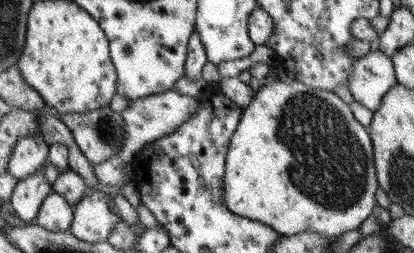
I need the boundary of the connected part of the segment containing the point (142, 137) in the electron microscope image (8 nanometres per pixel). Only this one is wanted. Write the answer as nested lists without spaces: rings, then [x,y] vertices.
[[[173,89],[140,98],[140,100],[128,100],[128,106],[120,112],[122,122],[124,122],[124,140],[118,150],[117,161],[123,165],[131,163],[146,145],[172,134],[180,124],[188,121],[188,118],[196,112],[198,108],[197,98],[182,96]]]

